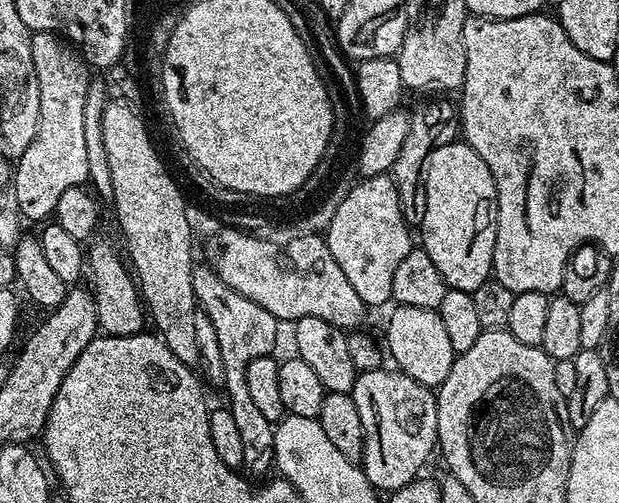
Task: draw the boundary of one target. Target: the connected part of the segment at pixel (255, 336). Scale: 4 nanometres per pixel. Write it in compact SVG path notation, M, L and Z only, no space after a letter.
M210 265L194 267L193 293L198 310L204 311L209 321L213 321L213 329L217 333L217 346L221 348L221 361L225 364L222 390L227 391L225 406L233 413L241 437L242 470L251 477L270 476L270 471L275 467L276 424L265 421L265 417L257 410L245 382L245 369L249 369L249 361L257 361L257 357L265 357L276 350L274 347L279 339L280 320L275 319L269 309L261 309L257 301L241 297L237 289L229 289L229 285L217 277L215 268Z

